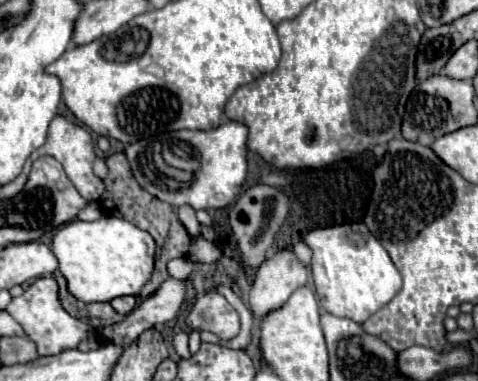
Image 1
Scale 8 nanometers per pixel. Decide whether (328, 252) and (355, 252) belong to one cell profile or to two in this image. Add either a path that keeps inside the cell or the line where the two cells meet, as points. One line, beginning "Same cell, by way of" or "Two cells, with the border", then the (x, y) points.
Same cell, by way of (326, 251)

